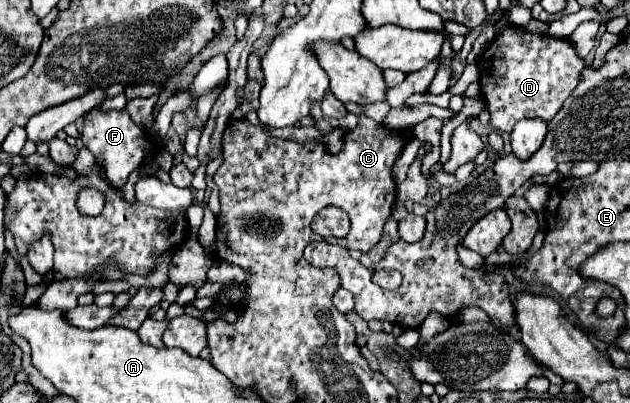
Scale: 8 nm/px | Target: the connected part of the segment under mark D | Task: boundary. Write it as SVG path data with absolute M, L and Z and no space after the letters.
M513 24L497 34L497 40L481 54L477 66L481 72L481 98L491 114L491 126L511 132L523 118L551 120L579 84L585 60L567 38L533 34Z

